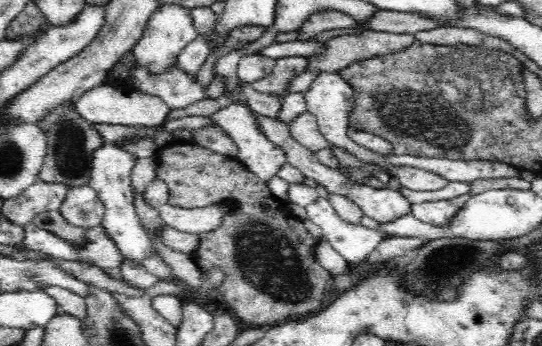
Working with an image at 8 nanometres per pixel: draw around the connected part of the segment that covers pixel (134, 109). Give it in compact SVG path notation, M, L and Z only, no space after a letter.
M103 83L79 96L74 107L76 107L77 113L91 123L145 125L155 128L155 140L159 147L177 141L172 132L163 130L163 126L161 126L167 121L170 107L160 97L147 95L132 87L112 86L109 83Z

